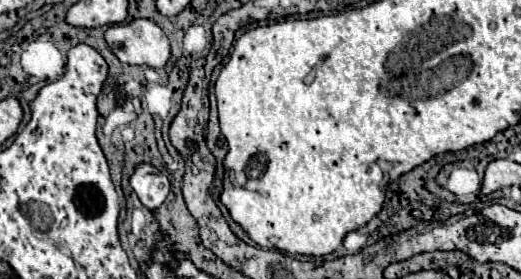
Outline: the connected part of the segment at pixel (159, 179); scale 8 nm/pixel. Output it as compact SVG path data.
M137 164L131 178L131 188L147 208L161 206L169 194L169 180L151 164Z

